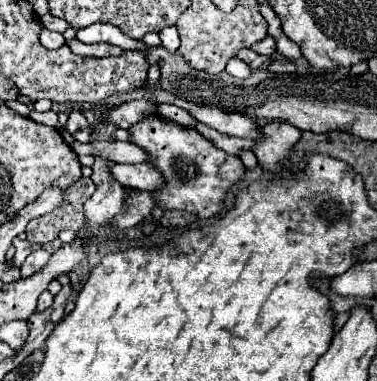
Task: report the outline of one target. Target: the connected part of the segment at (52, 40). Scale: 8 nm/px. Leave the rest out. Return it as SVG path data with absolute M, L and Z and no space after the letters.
M44 29L40 33L40 41L48 49L58 49L58 47L62 47L66 43L64 37L62 37L62 33L54 33L54 31L48 31L48 29Z

